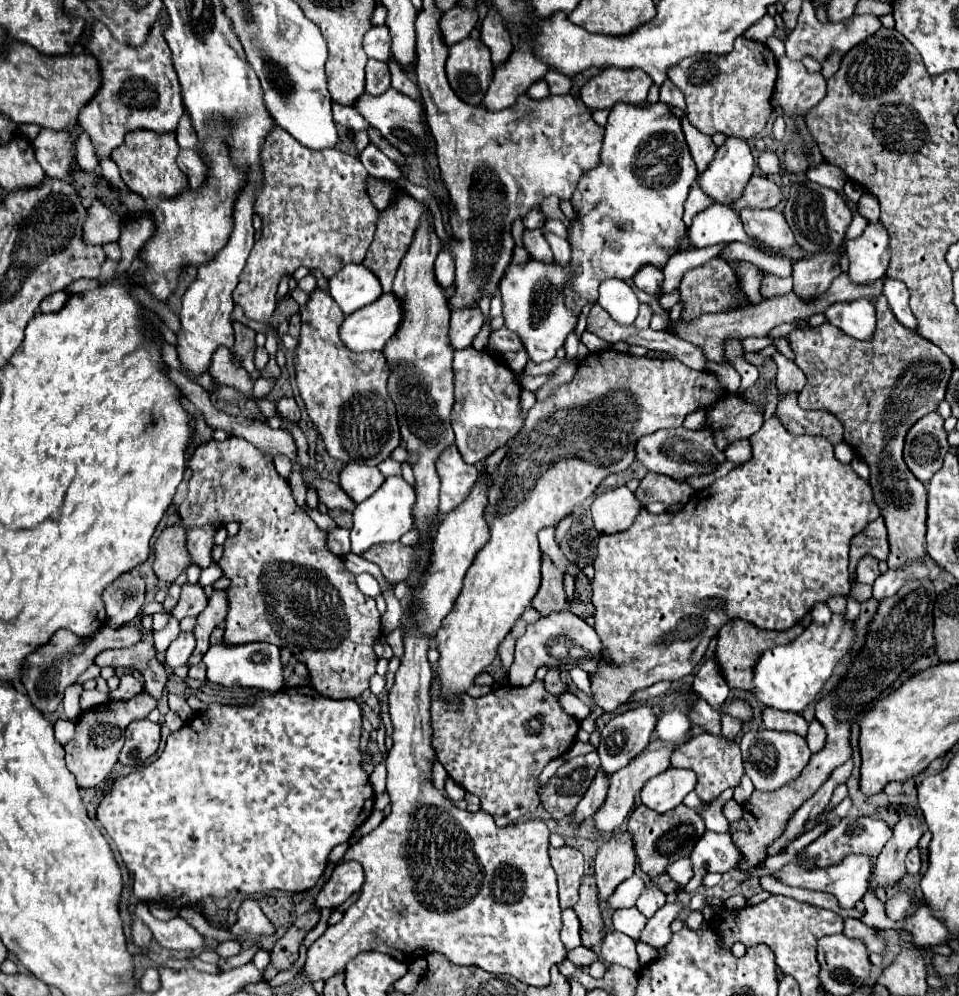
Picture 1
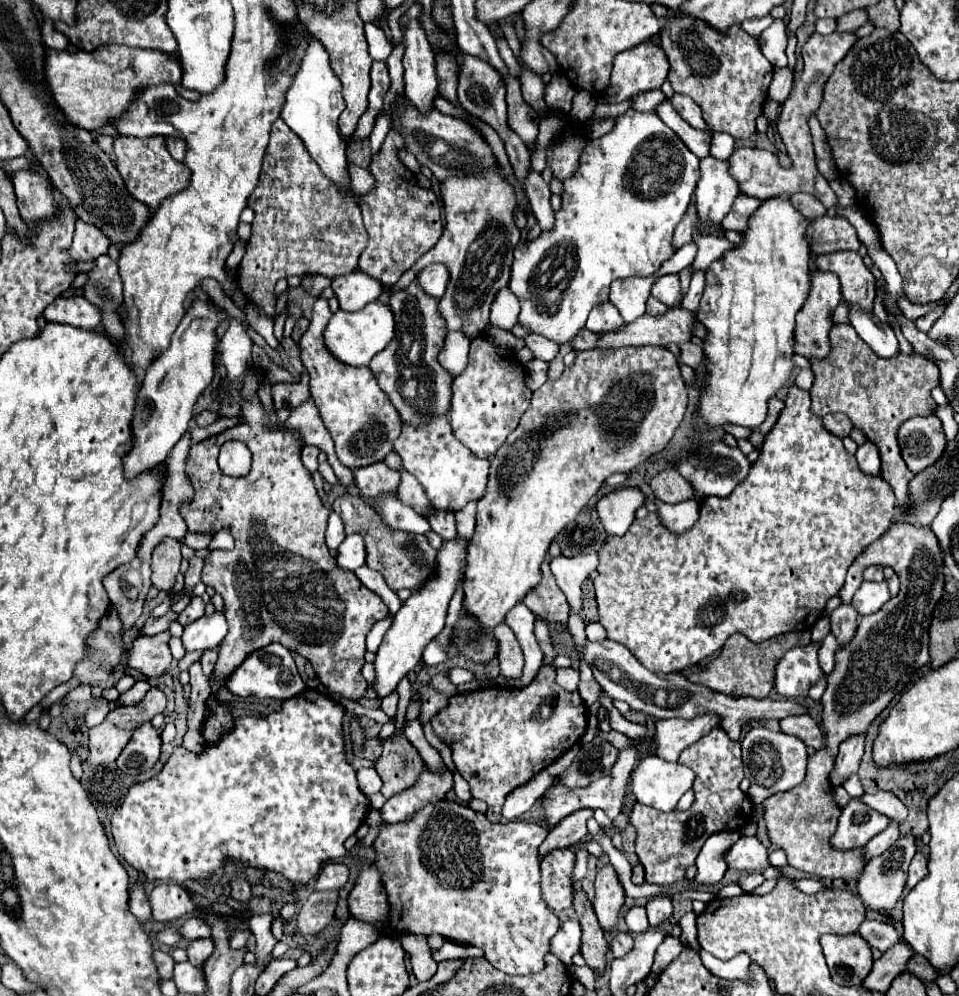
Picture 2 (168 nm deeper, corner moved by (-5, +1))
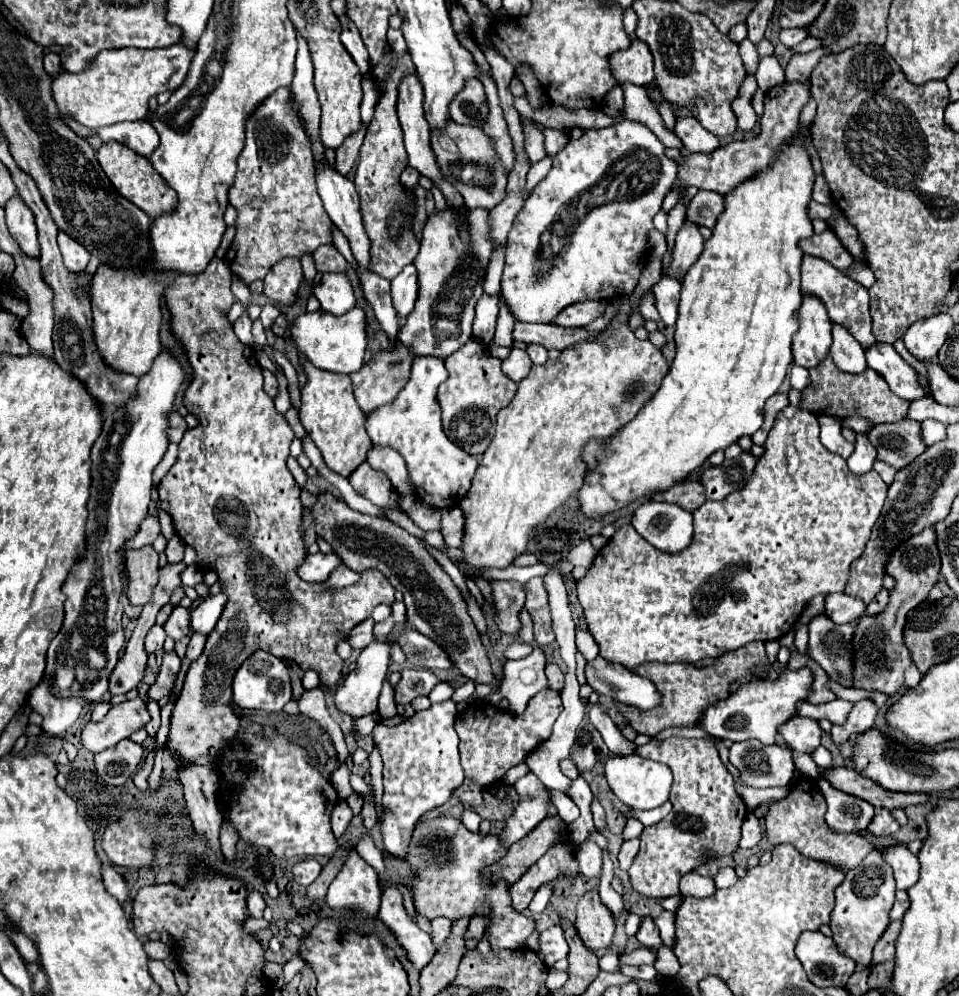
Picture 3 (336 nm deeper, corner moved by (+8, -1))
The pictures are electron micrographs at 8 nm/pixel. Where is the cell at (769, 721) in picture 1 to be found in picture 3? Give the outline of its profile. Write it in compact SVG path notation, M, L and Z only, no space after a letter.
M792 716L788 722L784 722L784 724L778 728L778 734L782 734L784 742L786 742L794 752L812 754L812 752L820 746L822 730L820 730L820 726L818 726L816 720Z

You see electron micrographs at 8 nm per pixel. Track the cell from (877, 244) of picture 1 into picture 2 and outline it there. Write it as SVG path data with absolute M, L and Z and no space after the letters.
M845 250L815 256L815 268L821 272L833 272L839 278L841 294L847 306L873 310L875 276L869 272L869 268L857 252Z

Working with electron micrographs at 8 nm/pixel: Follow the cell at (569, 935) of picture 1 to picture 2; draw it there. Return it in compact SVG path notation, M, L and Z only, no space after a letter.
M567 920L551 938L551 954L555 954L565 966L571 966L571 958L579 952L579 942L581 942L579 922Z

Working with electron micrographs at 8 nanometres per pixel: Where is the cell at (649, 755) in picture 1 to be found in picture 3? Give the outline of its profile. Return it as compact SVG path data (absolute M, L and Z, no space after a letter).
M802 668L802 670L786 670L780 672L778 680L754 680L750 684L742 684L738 692L734 692L730 698L720 700L712 706L708 706L700 720L698 728L702 728L706 734L720 738L720 740L730 740L730 742L740 742L740 740L750 740L756 738L762 744L776 744L780 742L778 738L778 726L784 724L790 716L794 716L796 702L808 696L808 690L812 686L812 672Z

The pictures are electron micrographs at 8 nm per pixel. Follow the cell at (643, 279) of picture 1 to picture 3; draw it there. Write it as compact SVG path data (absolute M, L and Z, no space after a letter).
M662 276L660 282L652 288L656 308L658 308L664 324L668 324L668 326L674 326L674 322L676 322L678 292L680 292L680 282L672 280L670 276Z

